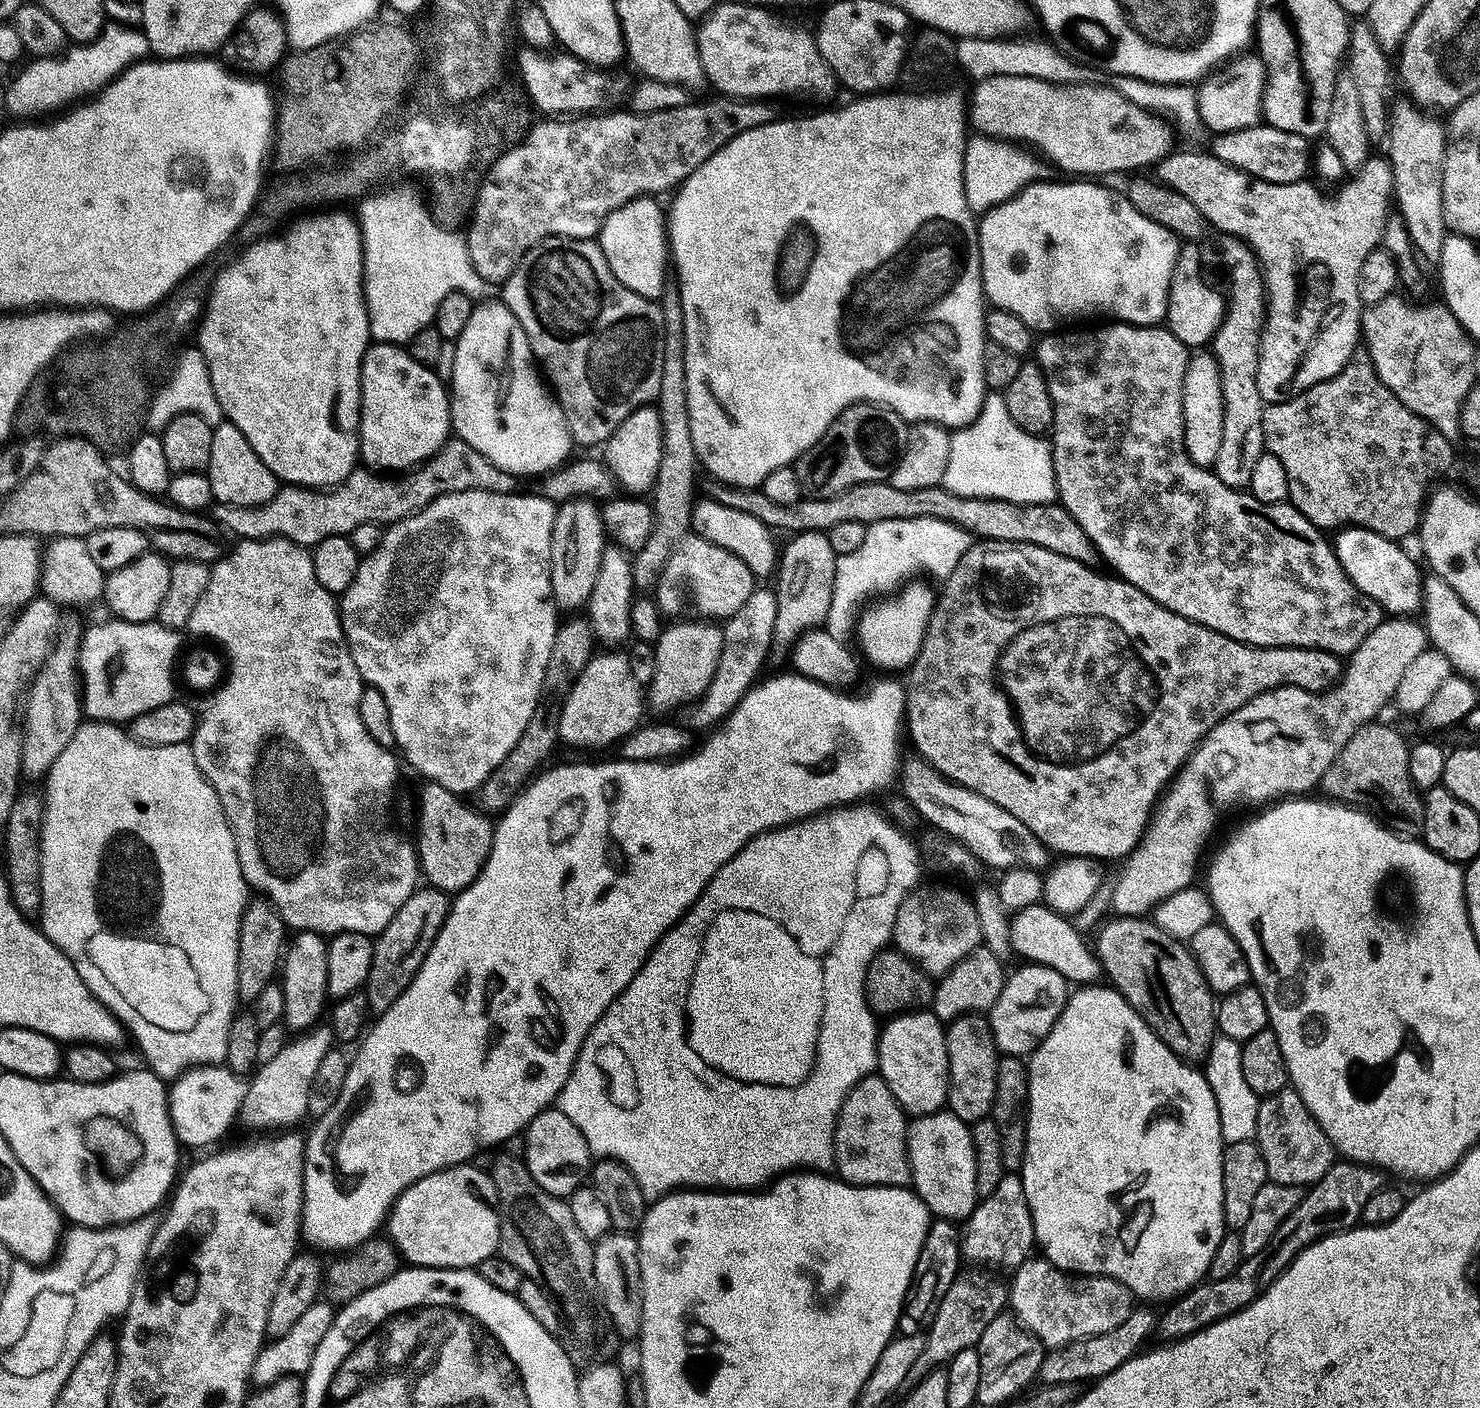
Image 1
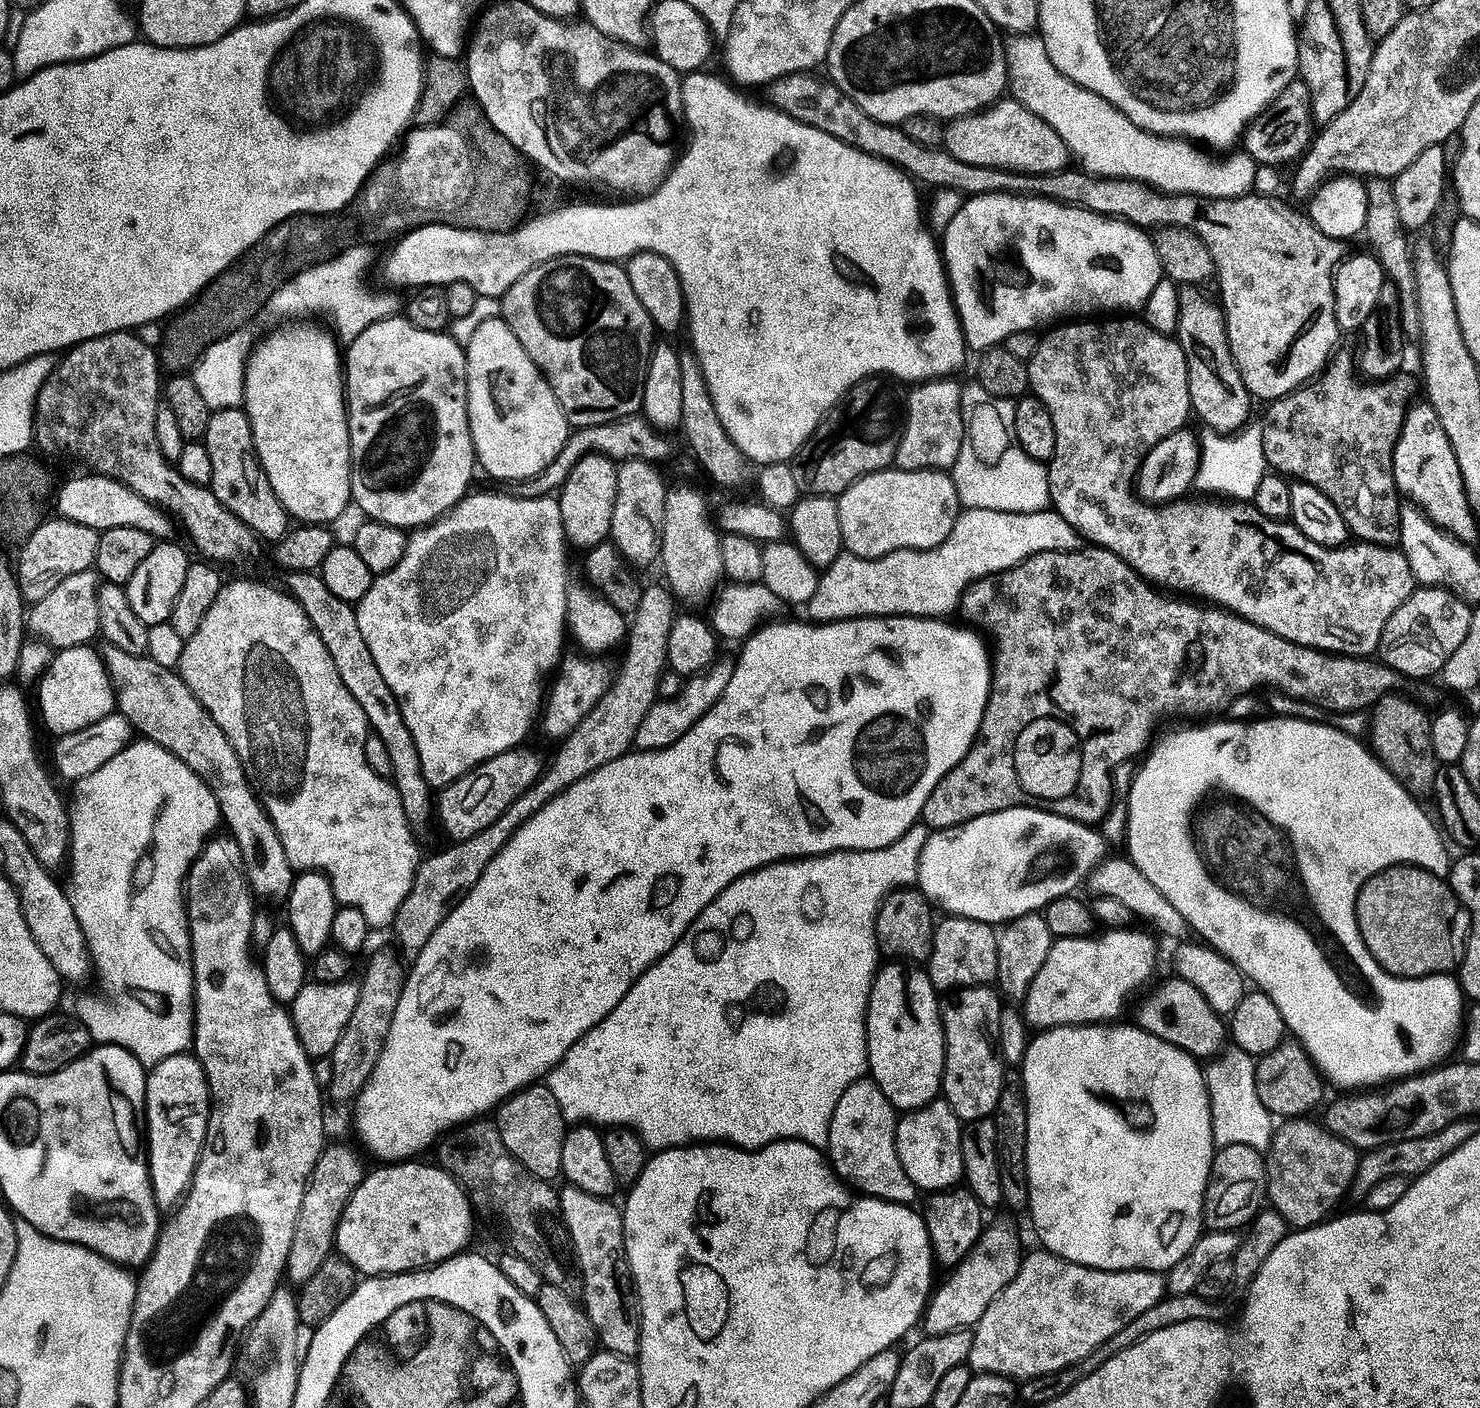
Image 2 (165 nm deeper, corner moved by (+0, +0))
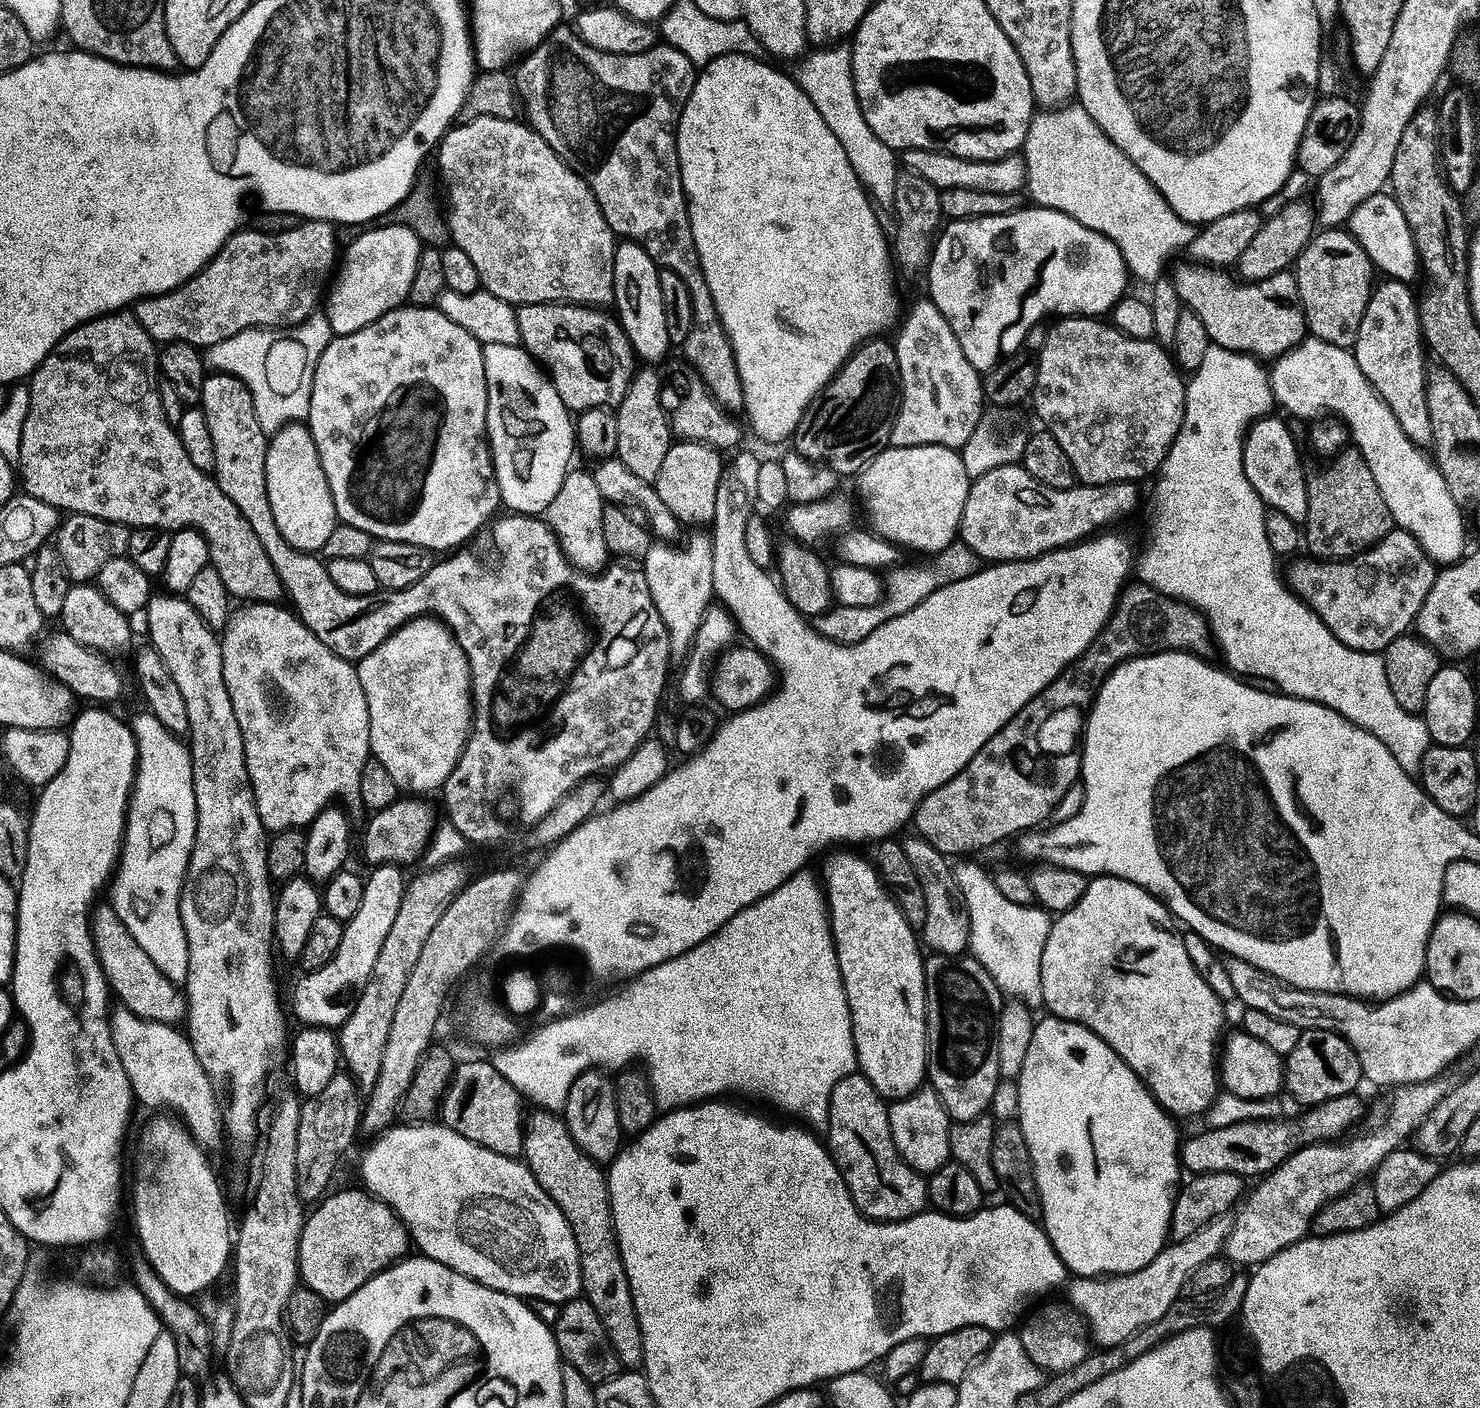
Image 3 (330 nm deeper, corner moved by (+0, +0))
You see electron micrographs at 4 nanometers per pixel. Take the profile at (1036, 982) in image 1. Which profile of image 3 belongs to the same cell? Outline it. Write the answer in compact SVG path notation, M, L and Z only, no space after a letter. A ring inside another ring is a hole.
M1097 876L1095 878L1089 879L1088 889L1086 894L1082 894L1082 898L1072 907L1069 912L1057 915L1055 917L1052 929L1050 930L1050 938L1046 942L1046 950L1042 954L1042 986L1040 987L1044 999L1042 1001L1043 1007L1048 1007L1053 1017L1058 1020L1068 1020L1071 1024L1081 1024L1083 1028L1088 1028L1090 1031L1097 1036L1102 1038L1104 1041L1113 1048L1118 1055L1125 1060L1125 1062L1130 1066L1130 1070L1136 1077L1143 1082L1145 1088L1148 1089L1152 1094L1152 1099L1155 1101L1159 1107L1163 1108L1165 1112L1171 1114L1173 1117L1181 1118L1180 1116L1200 1116L1208 1114L1212 1111L1213 1105L1216 1104L1218 1097L1222 1092L1221 1085L1221 1069L1218 1067L1218 1057L1222 1052L1222 1041L1225 1039L1226 1031L1224 1032L1224 1008L1226 1008L1225 1001L1218 998L1218 994L1214 994L1214 990L1210 990L1210 986L1206 986L1206 982L1202 978L1202 974L1198 974L1198 970L1194 970L1194 962L1190 962L1190 954L1186 954L1186 942L1184 941L1181 929L1178 927L1177 921L1174 919L1171 912L1169 912L1168 907L1161 902L1156 896L1151 896L1149 892L1145 890L1142 886L1138 886L1134 882L1129 880L1123 880L1117 876Z

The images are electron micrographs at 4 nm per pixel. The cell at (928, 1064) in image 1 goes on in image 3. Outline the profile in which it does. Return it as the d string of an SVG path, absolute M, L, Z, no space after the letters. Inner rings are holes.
M833 851L827 857L828 865L824 868L828 875L826 899L832 925L832 941L836 944L838 966L852 1015L859 1071L885 1101L895 1102L919 1092L928 1080L928 995L924 973L926 956L925 953L920 953L922 944L917 929L908 924L903 911L885 887L877 865L871 859L863 860L852 852L855 851Z

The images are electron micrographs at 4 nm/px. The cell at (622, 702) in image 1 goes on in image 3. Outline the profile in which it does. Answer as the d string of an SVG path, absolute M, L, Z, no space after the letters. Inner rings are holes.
M578 469L569 471L566 482L545 513L546 522L559 538L563 552L575 568L597 575L606 569L610 553L604 535L604 512L607 506L593 473Z

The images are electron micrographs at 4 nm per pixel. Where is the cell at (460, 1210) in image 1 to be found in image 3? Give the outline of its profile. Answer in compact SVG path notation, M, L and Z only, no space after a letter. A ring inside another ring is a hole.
M367 1191L340 1192L329 1195L319 1205L316 1213L307 1217L301 1238L300 1280L303 1287L318 1294L329 1305L335 1306L348 1300L362 1286L369 1284L375 1276L388 1271L393 1264L403 1261L409 1255L410 1237L408 1227L400 1220L388 1204L383 1204Z

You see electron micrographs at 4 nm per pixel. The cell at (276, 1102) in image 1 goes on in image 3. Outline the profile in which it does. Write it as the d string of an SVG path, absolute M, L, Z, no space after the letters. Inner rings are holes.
M395 864L377 867L371 877L365 879L366 894L362 897L362 906L352 920L347 921L342 934L342 946L330 966L322 966L322 970L301 975L296 989L292 992L292 1008L301 1020L301 1025L310 1028L327 1028L340 1030L351 1018L357 997L364 987L372 982L374 968L381 957L382 946L398 919L398 910L402 907L406 876Z

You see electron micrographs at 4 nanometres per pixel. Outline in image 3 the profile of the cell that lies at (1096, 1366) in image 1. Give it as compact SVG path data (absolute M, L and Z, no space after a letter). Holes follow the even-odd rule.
M1443 1079L1425 1084L1405 1084L1391 1093L1388 1113L1373 1132L1347 1142L1329 1142L1305 1146L1276 1172L1273 1172L1243 1203L1244 1213L1235 1217L1232 1233L1224 1243L1223 1255L1233 1265L1259 1266L1282 1250L1305 1239L1312 1230L1316 1216L1329 1200L1343 1196L1354 1185L1371 1177L1379 1164L1396 1151L1403 1149L1415 1137L1426 1118L1442 1102L1446 1085Z

